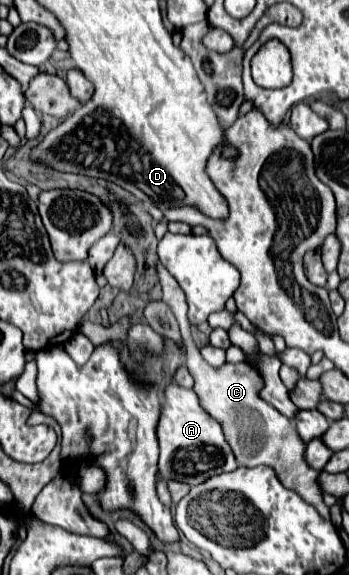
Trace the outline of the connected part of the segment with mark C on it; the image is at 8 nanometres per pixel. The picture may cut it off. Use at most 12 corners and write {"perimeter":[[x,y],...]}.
{"perimeter":[[158,261],[200,405],[240,467],[268,465],[322,517],[330,509],[296,425],[241,362],[210,367],[192,343],[184,291]]}

